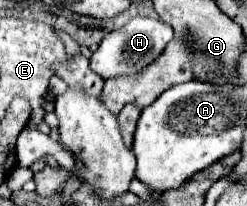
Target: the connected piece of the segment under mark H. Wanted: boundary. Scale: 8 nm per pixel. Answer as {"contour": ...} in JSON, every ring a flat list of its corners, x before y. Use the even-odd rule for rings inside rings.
{"contour":[[142,16,132,18,122,28,106,34,98,50,90,56,90,68,104,80,120,74,134,74,144,66,148,66,152,60,156,60,158,54,164,50,164,46,172,40,172,36,174,36,172,26,168,26,160,18,142,18]]}

